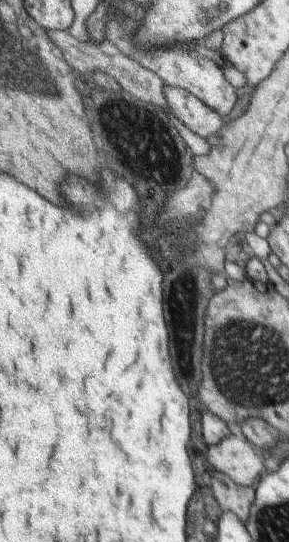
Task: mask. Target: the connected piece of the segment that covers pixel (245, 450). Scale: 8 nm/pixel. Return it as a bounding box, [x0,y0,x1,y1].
[205,433,265,486]

